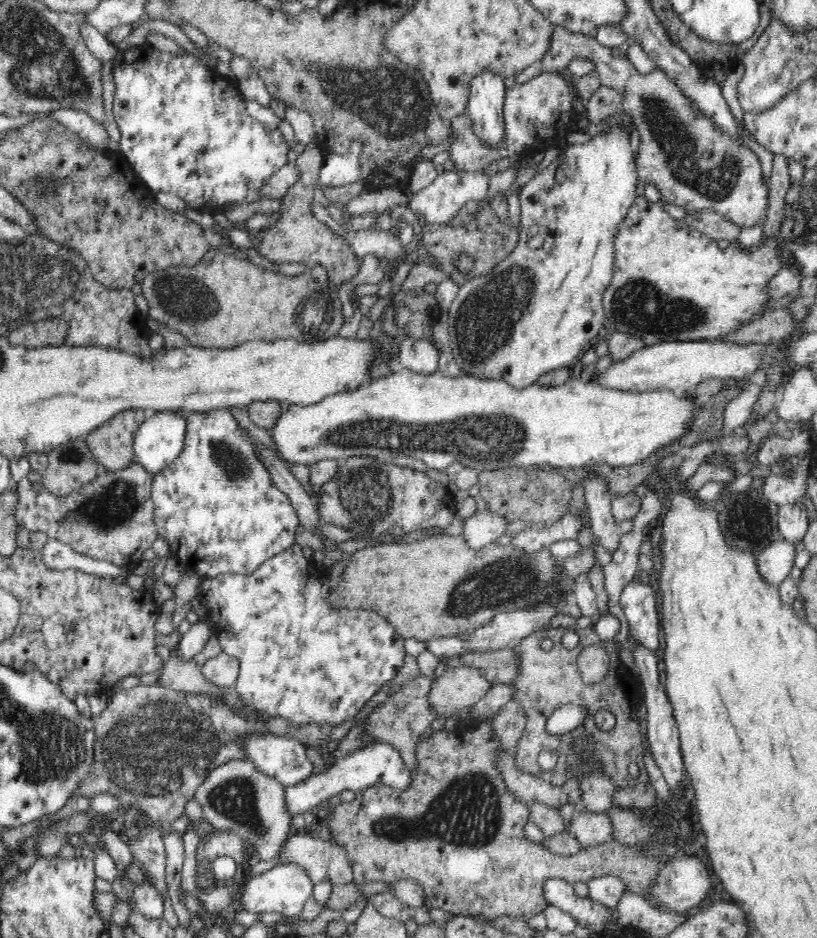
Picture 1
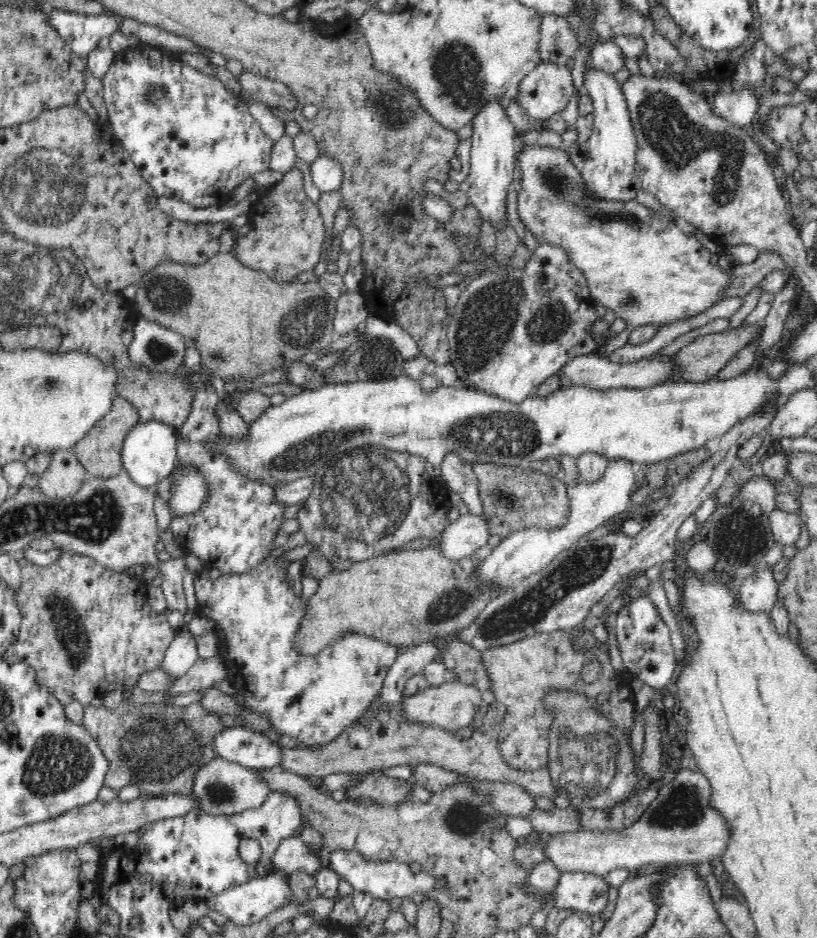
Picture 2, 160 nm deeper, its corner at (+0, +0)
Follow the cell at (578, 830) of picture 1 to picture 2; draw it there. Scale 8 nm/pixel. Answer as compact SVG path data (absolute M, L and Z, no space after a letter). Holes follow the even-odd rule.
M571 804L564 810L557 807L553 810L540 810L536 807L527 820L539 833L556 835L582 831L580 810Z

